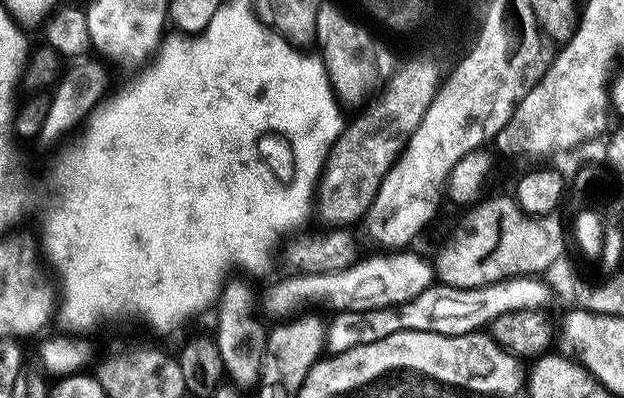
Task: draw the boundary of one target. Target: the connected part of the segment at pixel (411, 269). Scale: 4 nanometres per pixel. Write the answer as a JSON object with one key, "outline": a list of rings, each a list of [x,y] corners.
{"outline":[[[389,250],[386,256],[369,256],[366,260],[357,258],[352,263],[346,263],[337,272],[310,273],[310,296],[315,306],[330,304],[333,310],[358,309],[368,305],[370,302],[379,302],[385,295],[394,296],[397,302],[407,301],[421,293],[428,293],[428,288],[435,284],[432,265],[421,256],[416,256],[413,250]]]}

